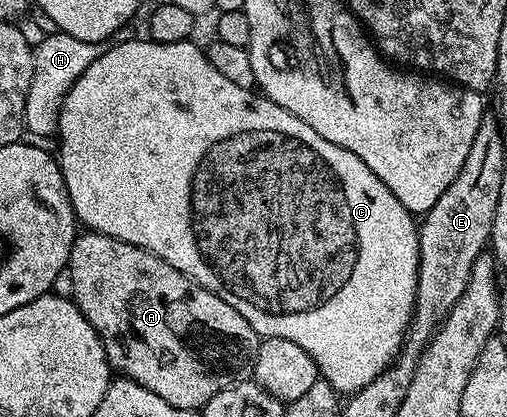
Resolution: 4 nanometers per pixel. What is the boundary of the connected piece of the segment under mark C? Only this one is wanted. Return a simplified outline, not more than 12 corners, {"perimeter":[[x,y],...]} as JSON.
{"perimeter":[[193,40],[110,45],[55,133],[86,231],[299,344],[401,353],[419,226]]}

